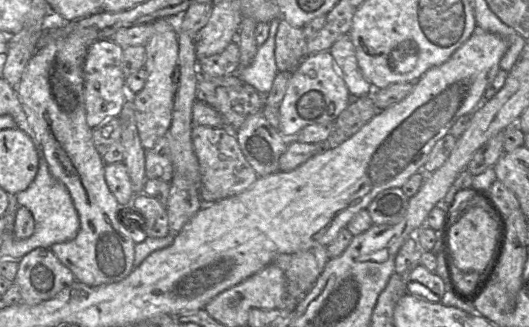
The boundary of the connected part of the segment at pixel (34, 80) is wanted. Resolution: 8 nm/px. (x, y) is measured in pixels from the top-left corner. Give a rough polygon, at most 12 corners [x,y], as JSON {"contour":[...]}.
{"contour":[[77,35],[16,87],[80,220],[51,247],[88,286],[125,279],[135,243],[86,121]]}

